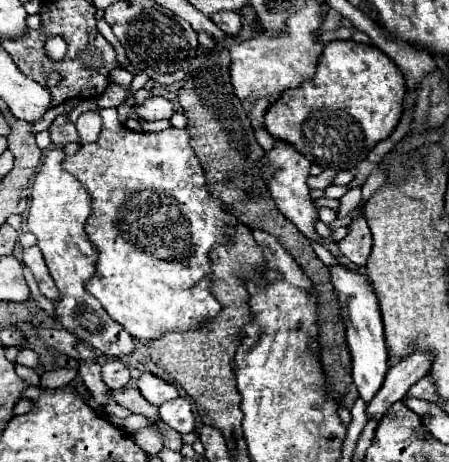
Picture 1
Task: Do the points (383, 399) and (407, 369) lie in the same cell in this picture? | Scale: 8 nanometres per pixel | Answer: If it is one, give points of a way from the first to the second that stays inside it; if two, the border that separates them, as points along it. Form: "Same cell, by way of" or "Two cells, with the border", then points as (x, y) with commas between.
Same cell, by way of (391, 383)

